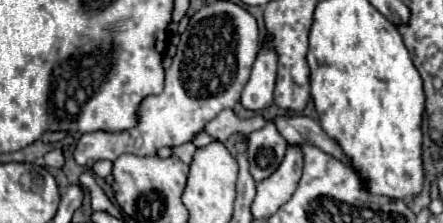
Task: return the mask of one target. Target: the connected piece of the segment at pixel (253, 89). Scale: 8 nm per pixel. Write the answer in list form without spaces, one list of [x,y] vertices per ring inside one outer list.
[[[262,45],[254,65],[252,75],[242,91],[242,105],[250,111],[260,111],[272,105],[274,83],[276,83],[276,53]]]

